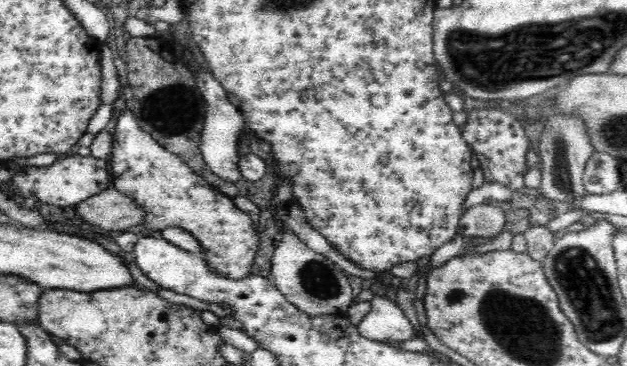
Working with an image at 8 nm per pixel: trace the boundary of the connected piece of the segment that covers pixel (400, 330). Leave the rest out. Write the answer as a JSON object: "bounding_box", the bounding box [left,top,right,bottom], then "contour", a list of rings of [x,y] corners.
{"bounding_box":[357,298,419,344],"contour":[[[373,298],[371,310],[357,327],[361,336],[381,343],[400,344],[419,334],[401,308],[385,298]]]}

